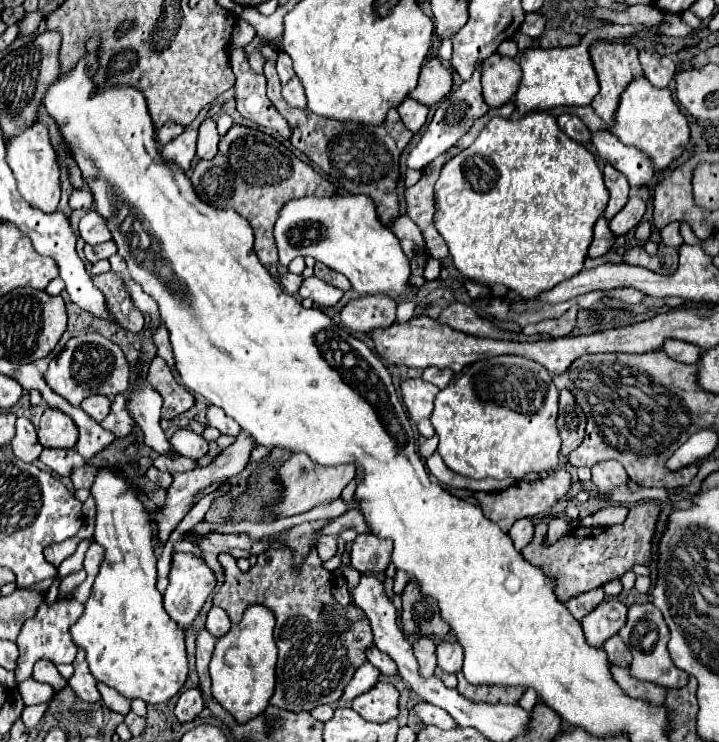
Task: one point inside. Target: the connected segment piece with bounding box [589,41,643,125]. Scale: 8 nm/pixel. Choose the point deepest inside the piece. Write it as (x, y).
(615, 63)

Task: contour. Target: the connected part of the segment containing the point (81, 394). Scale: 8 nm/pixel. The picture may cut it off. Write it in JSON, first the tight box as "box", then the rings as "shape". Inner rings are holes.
{"box":[45,333,131,407],"shape":[[[83,333],[71,337],[65,343],[63,351],[51,359],[45,371],[47,385],[75,407],[79,407],[81,401],[91,395],[115,397],[119,393],[125,393],[129,385],[129,377],[131,377],[131,367],[123,351],[113,341],[105,339],[99,333]]]}

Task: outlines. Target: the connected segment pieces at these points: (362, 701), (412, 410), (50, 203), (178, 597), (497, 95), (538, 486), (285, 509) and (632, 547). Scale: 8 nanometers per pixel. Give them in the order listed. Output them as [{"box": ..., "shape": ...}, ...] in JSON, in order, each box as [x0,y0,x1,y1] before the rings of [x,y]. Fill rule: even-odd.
[{"box":[351,681,399,723],"shape":[[[379,681],[373,689],[355,697],[351,707],[363,719],[369,719],[375,723],[385,723],[385,721],[397,717],[397,701],[399,701],[399,691],[393,685]]]},{"box":[401,379,439,437],"shape":[[[407,379],[401,383],[401,401],[423,437],[431,437],[435,433],[429,417],[437,391],[439,389],[433,383],[427,383],[423,379]]]},{"box":[5,123,59,213],"shape":[[[33,123],[25,131],[9,137],[5,141],[5,161],[11,167],[15,179],[17,179],[17,189],[21,197],[35,209],[41,209],[45,213],[53,213],[59,205],[59,167],[55,159],[55,149],[49,141],[49,133],[43,123]]]},{"box":[163,551,215,629],"shape":[[[173,551],[169,585],[167,585],[165,593],[163,593],[163,603],[165,603],[165,611],[171,615],[173,621],[177,621],[177,625],[181,625],[181,629],[187,629],[191,625],[191,621],[201,611],[201,607],[207,601],[213,587],[215,587],[215,575],[205,565],[205,561],[201,557],[195,557],[193,553]]]},{"box":[483,53,521,107],"shape":[[[499,53],[487,57],[483,61],[483,97],[489,107],[505,105],[519,85],[521,69],[511,57],[503,57]]]},{"box":[473,469,575,531],"shape":[[[557,469],[555,473],[549,473],[549,477],[545,479],[535,479],[535,481],[519,481],[503,491],[497,493],[473,493],[473,497],[477,499],[479,507],[483,509],[483,515],[491,521],[495,521],[501,531],[509,531],[513,527],[515,521],[523,519],[523,517],[543,517],[551,511],[553,505],[557,505],[569,491],[571,485],[575,483],[573,475],[565,469]]]},{"box":[273,453,355,517],"shape":[[[293,453],[289,461],[285,461],[285,465],[281,465],[279,469],[279,479],[283,483],[283,501],[273,509],[273,513],[277,517],[291,517],[303,511],[309,511],[317,505],[321,505],[323,501],[333,501],[335,497],[341,495],[341,491],[347,487],[347,483],[351,483],[355,477],[355,465],[337,465],[337,467],[323,467],[317,465],[315,461],[309,459],[307,453]]]},{"box":[521,501,659,601],"shape":[[[651,501],[637,503],[629,509],[625,523],[613,527],[579,527],[569,531],[551,547],[543,547],[543,539],[547,533],[547,523],[541,521],[535,525],[535,539],[521,553],[531,565],[539,565],[547,577],[555,579],[555,595],[561,601],[575,597],[577,593],[585,593],[605,585],[607,581],[619,579],[633,565],[649,563],[651,559],[651,537],[655,531],[655,521],[659,515],[659,507]]]}]

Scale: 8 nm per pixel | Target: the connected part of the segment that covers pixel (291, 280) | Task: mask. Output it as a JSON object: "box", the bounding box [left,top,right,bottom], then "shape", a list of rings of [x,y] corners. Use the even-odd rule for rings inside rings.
{"box":[277,273,301,295],"shape":[[[285,273],[285,275],[279,275],[277,277],[277,281],[279,281],[279,285],[281,285],[281,289],[285,291],[285,293],[289,293],[289,295],[297,295],[297,289],[299,289],[299,285],[301,285],[301,275],[293,275],[293,273]]]}

